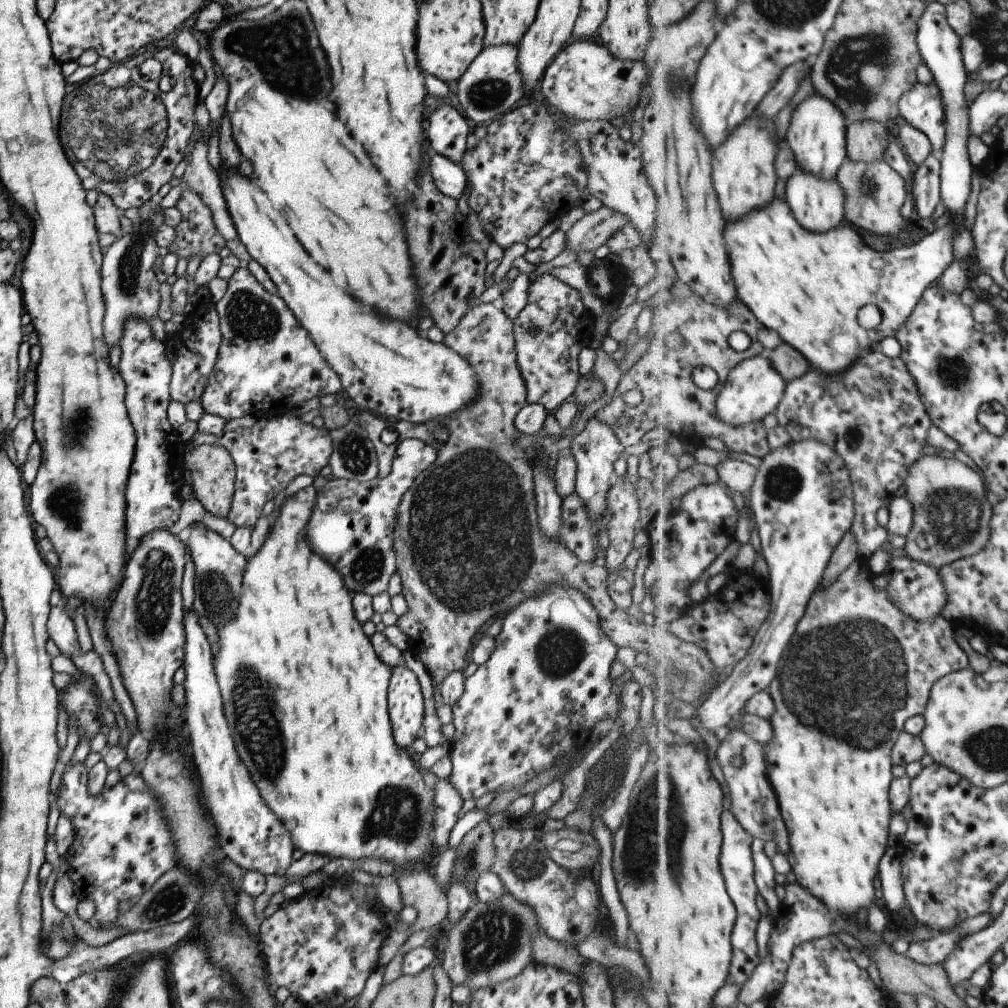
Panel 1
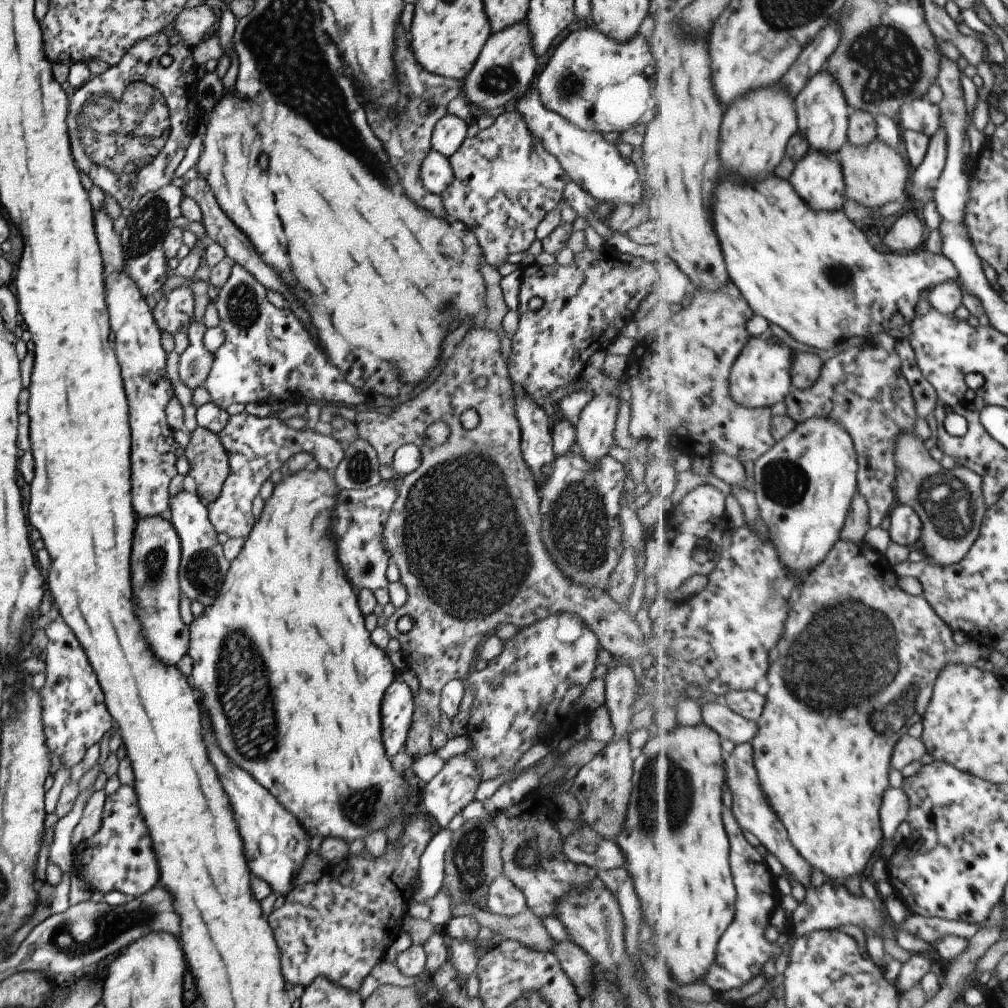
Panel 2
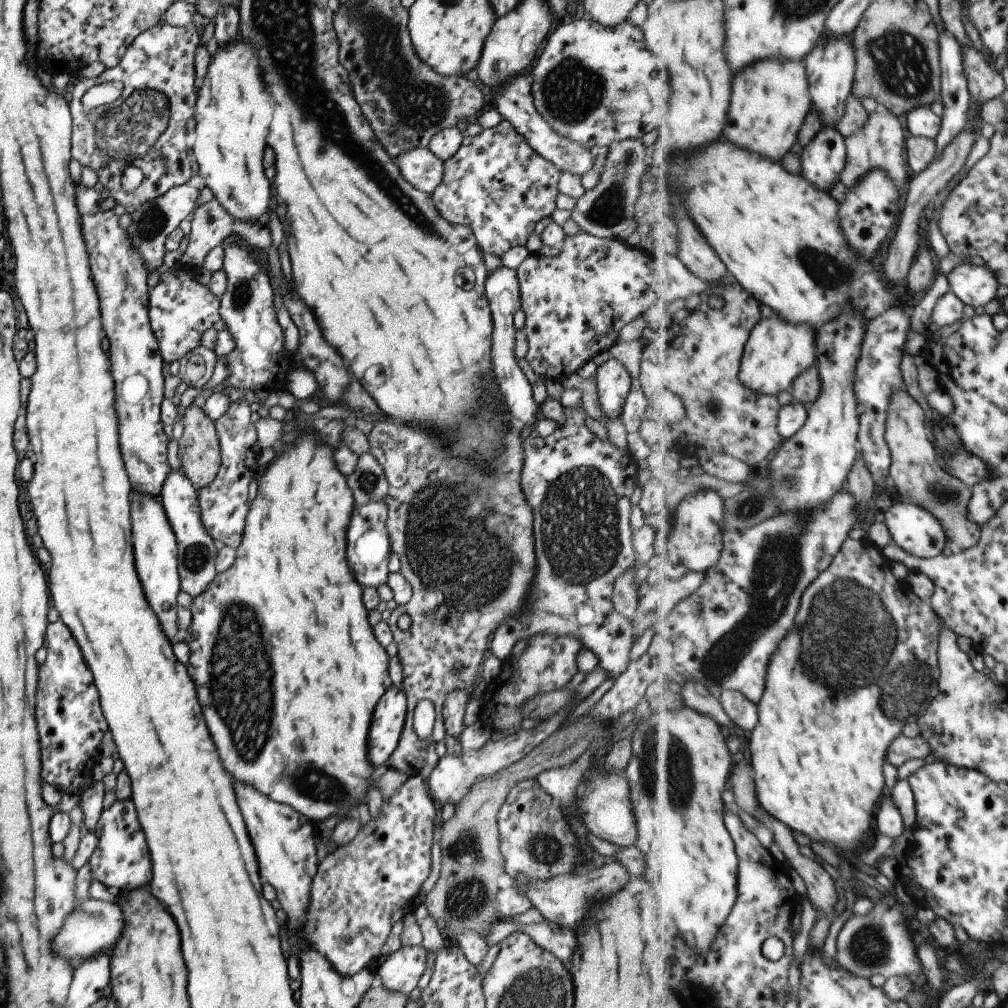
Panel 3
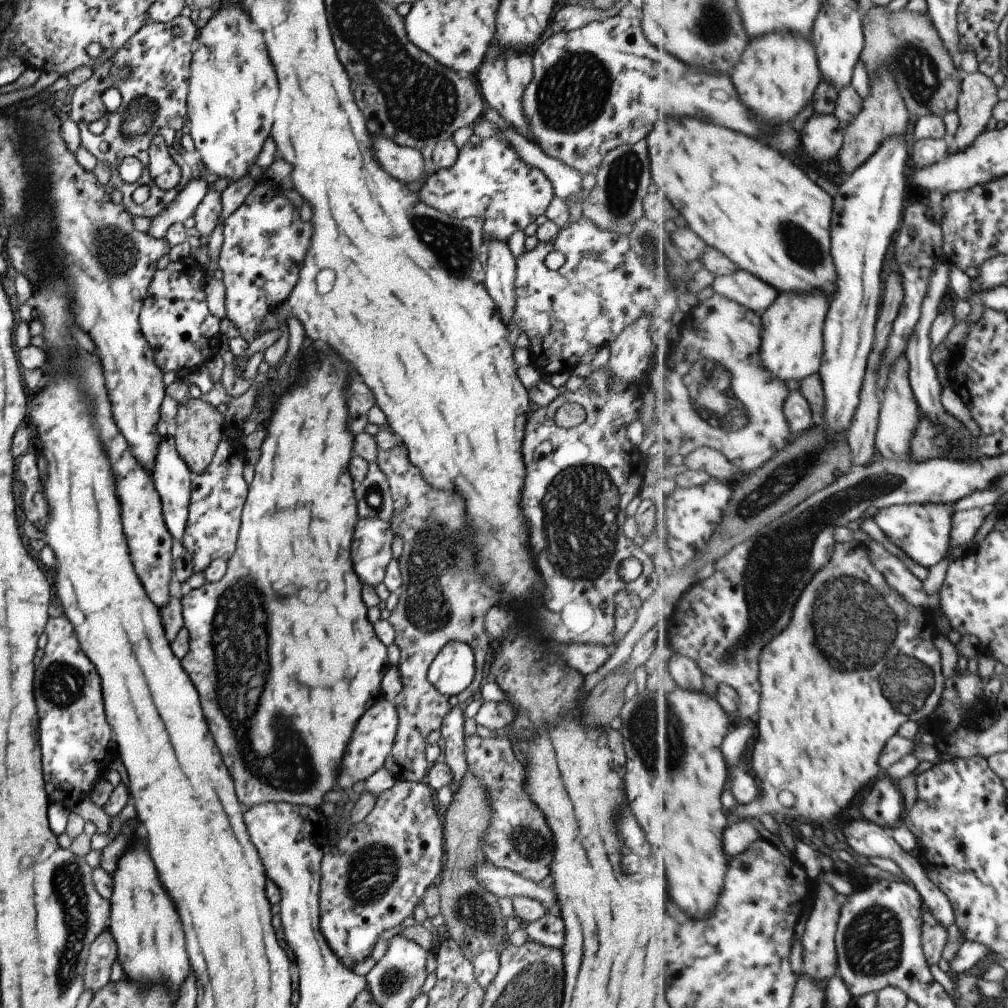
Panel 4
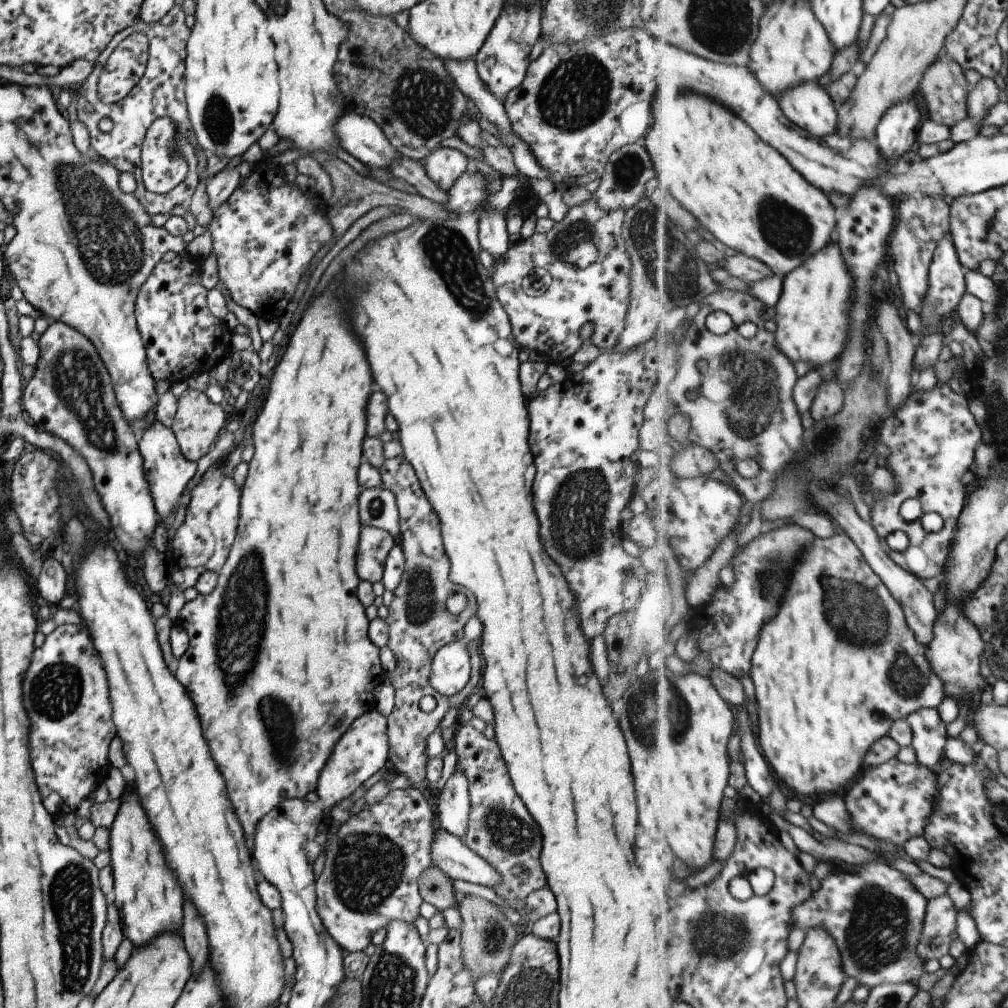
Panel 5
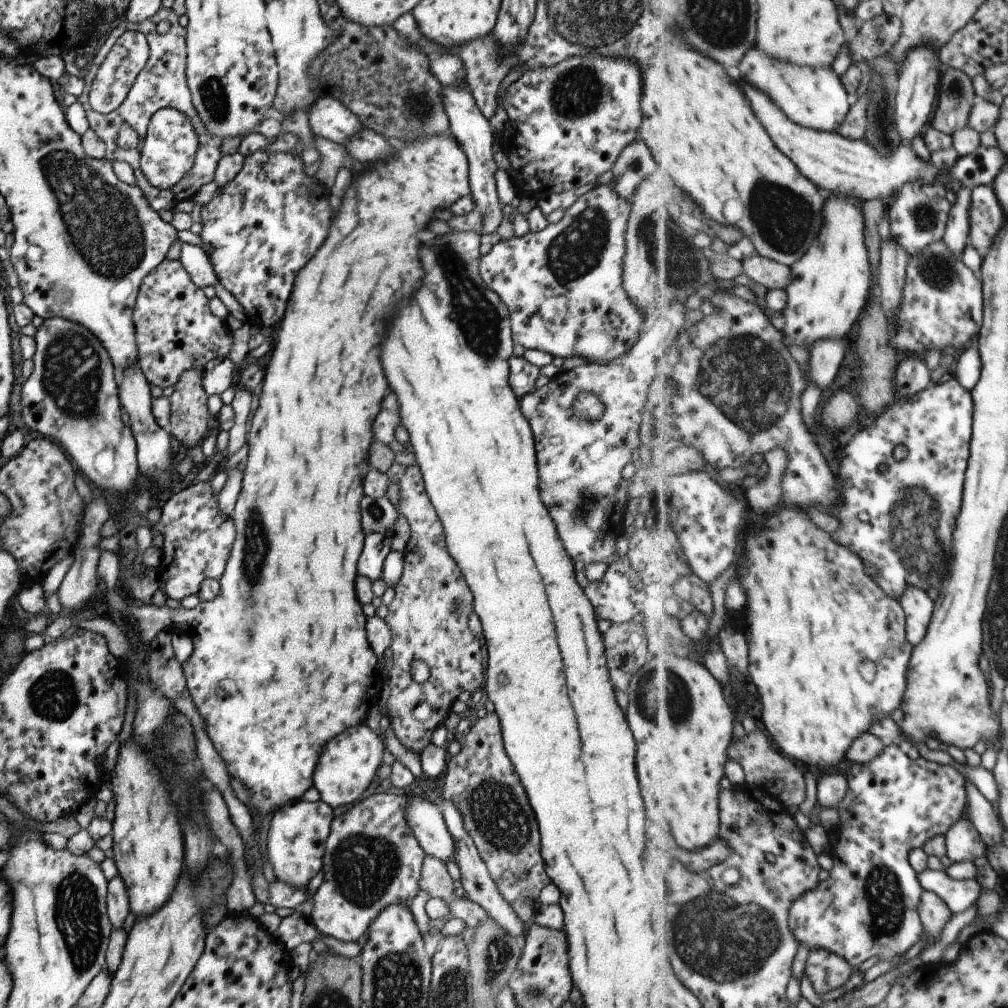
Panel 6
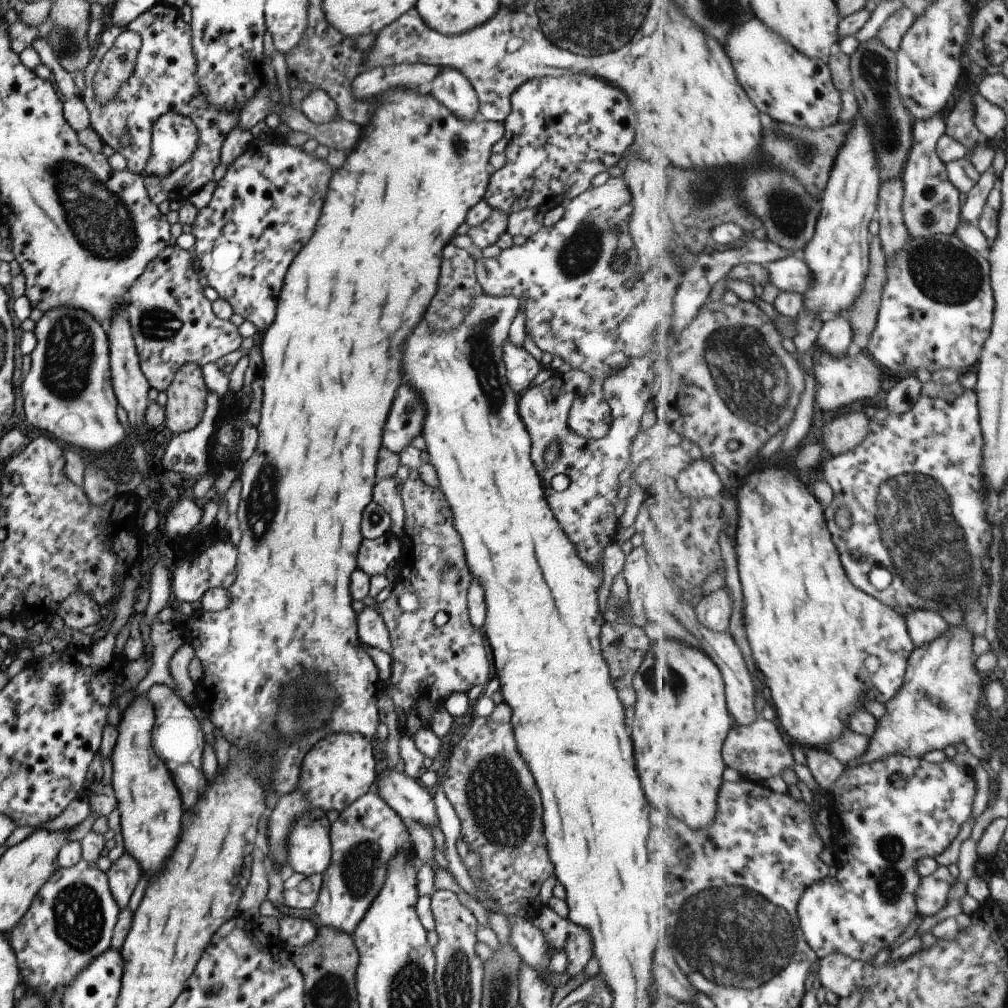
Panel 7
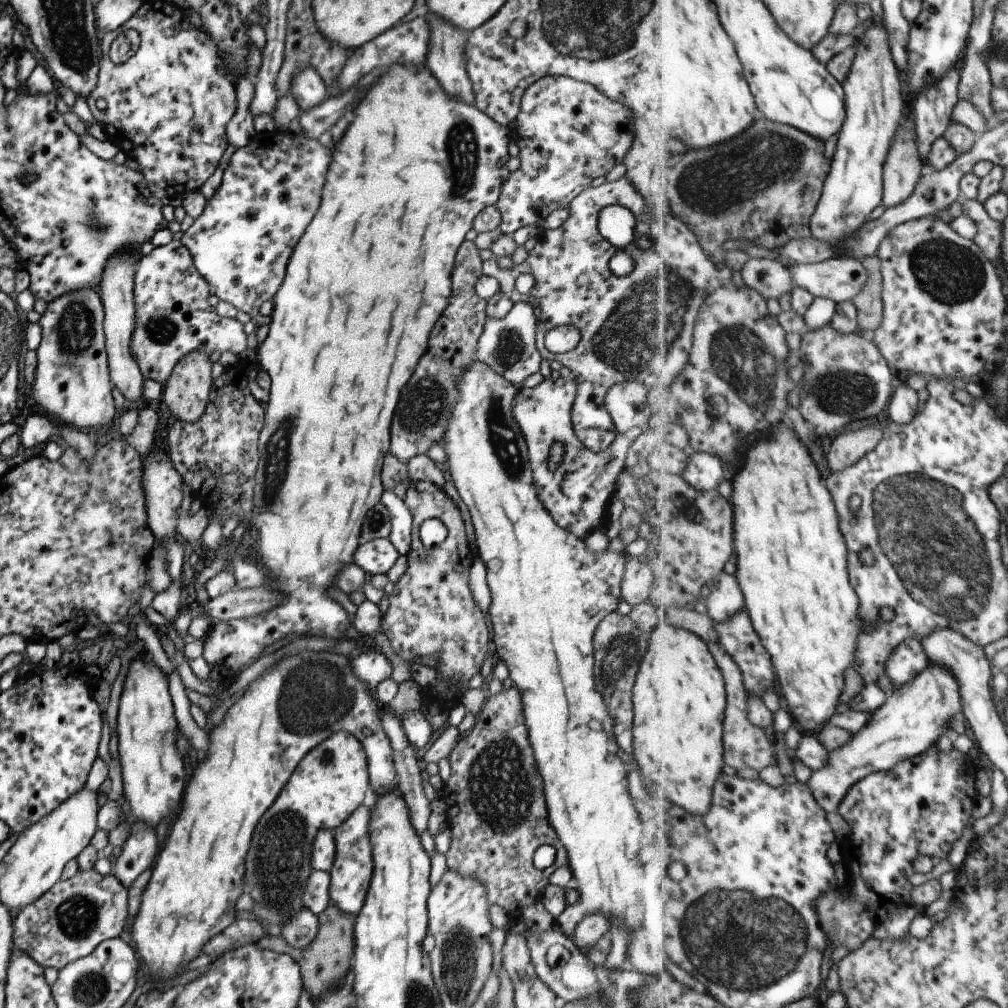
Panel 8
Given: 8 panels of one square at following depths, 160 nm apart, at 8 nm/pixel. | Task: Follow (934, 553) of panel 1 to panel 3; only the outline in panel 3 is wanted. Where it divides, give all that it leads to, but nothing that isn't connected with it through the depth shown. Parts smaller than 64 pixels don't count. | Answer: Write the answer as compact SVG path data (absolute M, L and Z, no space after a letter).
M905 387L892 396L888 408L886 440L893 453L890 476L894 480L901 500L918 504L932 512L944 525L949 544L953 551L964 551L980 543L983 526L968 519L971 503L971 488L947 474L942 466L941 454L931 439L931 432L925 422L925 410L907 392Z

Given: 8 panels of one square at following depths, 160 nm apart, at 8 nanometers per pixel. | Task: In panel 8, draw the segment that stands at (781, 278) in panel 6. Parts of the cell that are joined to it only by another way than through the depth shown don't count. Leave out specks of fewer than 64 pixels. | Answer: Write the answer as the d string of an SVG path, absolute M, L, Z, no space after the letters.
M845 256L820 263L794 263L787 267L793 273L796 286L810 290L816 297L825 297L836 303L842 303L852 301L869 280L868 270L861 261L862 259Z

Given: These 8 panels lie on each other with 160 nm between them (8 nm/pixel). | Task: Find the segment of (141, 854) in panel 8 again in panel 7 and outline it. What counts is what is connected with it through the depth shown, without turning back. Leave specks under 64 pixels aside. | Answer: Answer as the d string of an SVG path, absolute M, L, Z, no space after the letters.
M123 852L117 860L112 862L111 868L105 872L105 876L107 876L109 892L113 896L117 908L123 910L141 876L141 868L139 868L137 860L133 860L131 856L127 856Z

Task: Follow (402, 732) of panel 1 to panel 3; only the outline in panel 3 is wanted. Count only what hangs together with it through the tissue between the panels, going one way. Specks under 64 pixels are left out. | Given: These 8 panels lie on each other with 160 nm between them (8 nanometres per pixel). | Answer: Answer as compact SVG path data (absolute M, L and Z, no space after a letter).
M385 689L373 710L373 720L367 736L368 763L375 768L385 764L395 750L406 715L406 698L401 689Z

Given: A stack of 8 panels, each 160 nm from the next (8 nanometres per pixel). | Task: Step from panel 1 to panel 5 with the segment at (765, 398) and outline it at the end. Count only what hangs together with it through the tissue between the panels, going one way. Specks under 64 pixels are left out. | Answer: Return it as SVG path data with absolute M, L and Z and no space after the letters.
M835 234L823 252L808 257L803 266L783 278L783 293L775 306L777 348L792 363L806 362L813 370L820 370L837 359L849 335L849 298L853 290L853 276L845 264L837 239Z

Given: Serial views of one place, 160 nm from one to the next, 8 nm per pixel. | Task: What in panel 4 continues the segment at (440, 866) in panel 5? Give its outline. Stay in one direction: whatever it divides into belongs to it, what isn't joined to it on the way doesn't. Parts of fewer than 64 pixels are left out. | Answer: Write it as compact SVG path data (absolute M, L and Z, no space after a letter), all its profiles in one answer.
M483 861L472 866L472 878L481 884L488 892L491 892L497 899L506 897L528 897L538 899L546 912L556 912L556 897L549 889L542 888L539 883L530 879L522 878L520 875L510 872L508 869L495 867L489 862Z

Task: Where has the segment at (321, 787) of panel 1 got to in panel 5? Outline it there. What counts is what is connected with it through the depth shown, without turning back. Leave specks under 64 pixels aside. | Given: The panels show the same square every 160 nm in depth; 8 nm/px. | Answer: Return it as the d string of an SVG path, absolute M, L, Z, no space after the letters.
M337 286L317 294L309 306L305 308L299 324L289 334L289 342L273 368L267 394L261 402L257 418L251 428L253 441L253 458L248 463L248 472L241 485L238 526L234 542L229 550L225 564L219 570L216 586L209 594L197 594L193 600L185 602L179 610L177 622L185 630L188 637L187 651L178 659L177 682L185 686L189 698L193 700L195 712L199 716L199 724L203 736L209 744L209 754L217 764L227 788L229 802L233 804L235 816L243 828L247 842L253 838L253 830L257 822L265 814L287 798L304 798L308 792L315 791L319 772L331 756L335 742L347 732L351 722L361 714L374 709L373 690L388 676L377 658L377 646L373 646L367 638L369 622L365 618L363 606L355 598L355 586L359 582L353 566L357 536L359 536L359 520L357 520L357 466L361 458L361 442L365 438L365 402L371 394L371 372L365 360L365 352L351 332L347 324L347 316L341 298L335 292Z

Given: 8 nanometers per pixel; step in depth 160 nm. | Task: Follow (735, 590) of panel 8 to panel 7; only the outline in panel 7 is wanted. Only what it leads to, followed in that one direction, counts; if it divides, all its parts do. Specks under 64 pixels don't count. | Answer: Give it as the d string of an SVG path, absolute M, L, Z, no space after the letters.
M721 588L703 597L695 608L699 622L709 630L713 630L716 634L728 631L733 614L733 600L727 590Z

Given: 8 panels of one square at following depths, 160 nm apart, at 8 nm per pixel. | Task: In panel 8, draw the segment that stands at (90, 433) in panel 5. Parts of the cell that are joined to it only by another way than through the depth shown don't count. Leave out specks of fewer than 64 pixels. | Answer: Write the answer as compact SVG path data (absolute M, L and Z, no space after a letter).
M81 287L58 296L47 303L37 323L41 338L36 348L36 369L30 387L33 401L37 404L34 411L41 411L60 424L83 428L85 432L109 424L115 407L104 349L102 304L97 288Z

